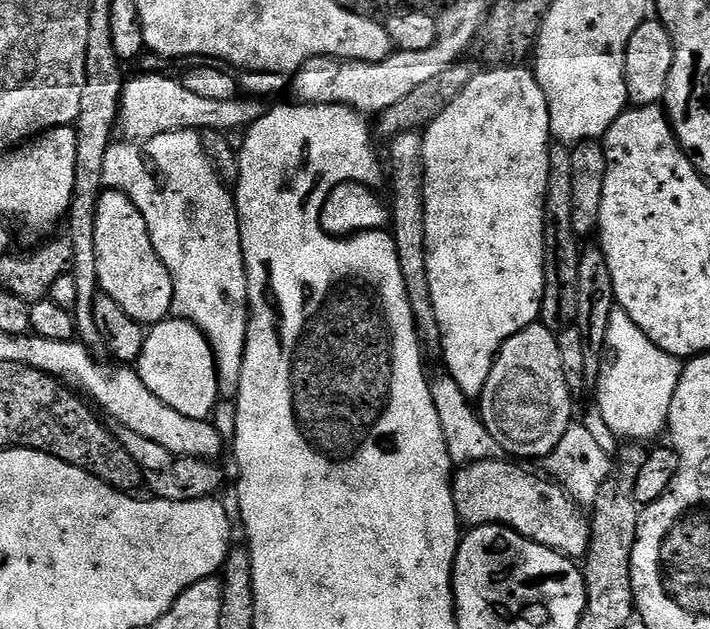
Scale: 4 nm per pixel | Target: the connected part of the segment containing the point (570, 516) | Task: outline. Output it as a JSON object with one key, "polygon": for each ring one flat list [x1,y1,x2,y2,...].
{"polygon":[[486,459,463,465,453,475,452,492,461,523,468,528,503,524,563,556,587,557,592,530,585,509,568,495,563,486,554,487,551,479,543,475,531,476,516,464,519,463,509,459]]}

